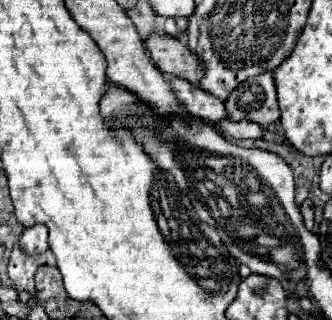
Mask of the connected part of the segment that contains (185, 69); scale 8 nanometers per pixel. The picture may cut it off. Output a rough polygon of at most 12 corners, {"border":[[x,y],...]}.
{"border":[[152,33],[146,51],[164,75],[194,85],[200,79],[198,57],[186,43]]}

